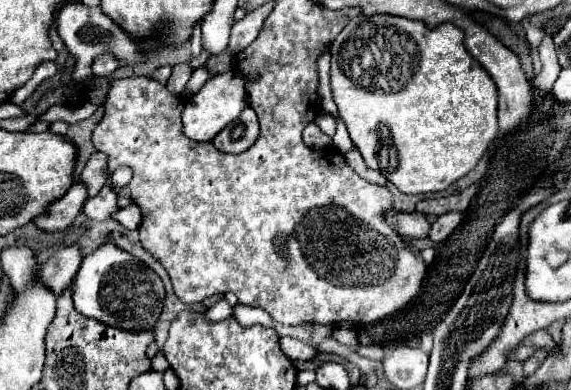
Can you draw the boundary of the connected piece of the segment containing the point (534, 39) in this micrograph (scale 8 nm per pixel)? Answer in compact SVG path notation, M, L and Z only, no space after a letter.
M529 20L523 22L523 27L530 46L532 48L538 48L541 44L541 40L543 40L543 36L545 36L545 31L533 26Z

